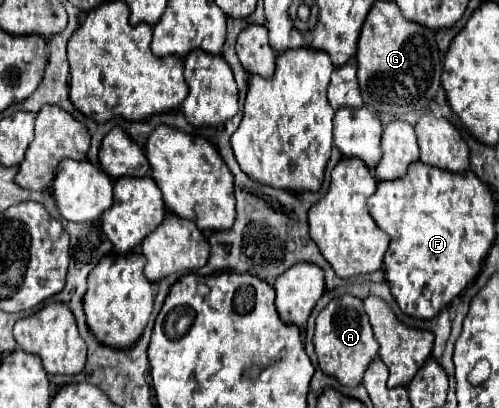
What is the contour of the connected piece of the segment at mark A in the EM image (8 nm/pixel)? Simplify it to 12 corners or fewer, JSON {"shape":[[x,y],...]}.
{"shape":[[344,294],[316,318],[324,374],[362,382],[378,342],[360,298]]}

